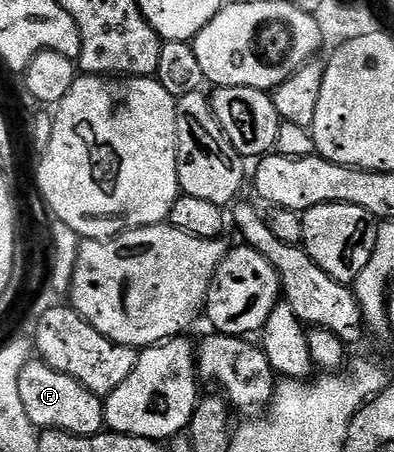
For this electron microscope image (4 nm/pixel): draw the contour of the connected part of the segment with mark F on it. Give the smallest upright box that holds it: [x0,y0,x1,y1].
[20,357,106,435]

